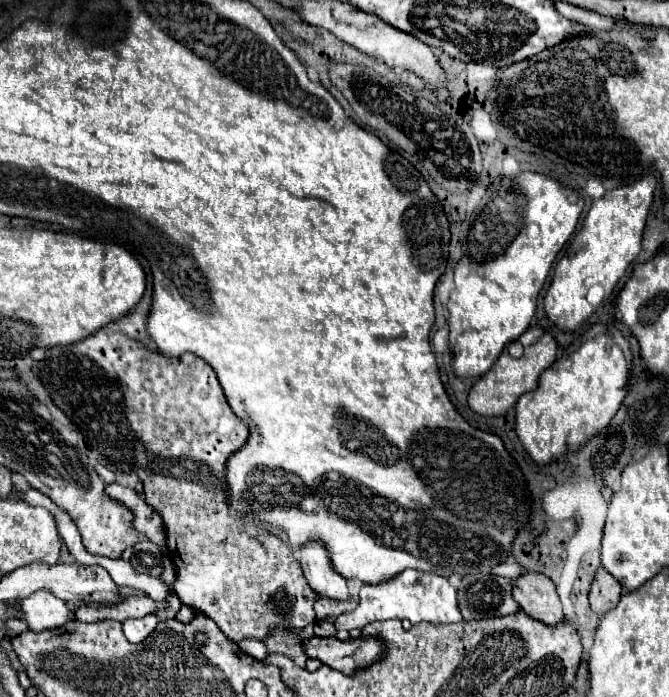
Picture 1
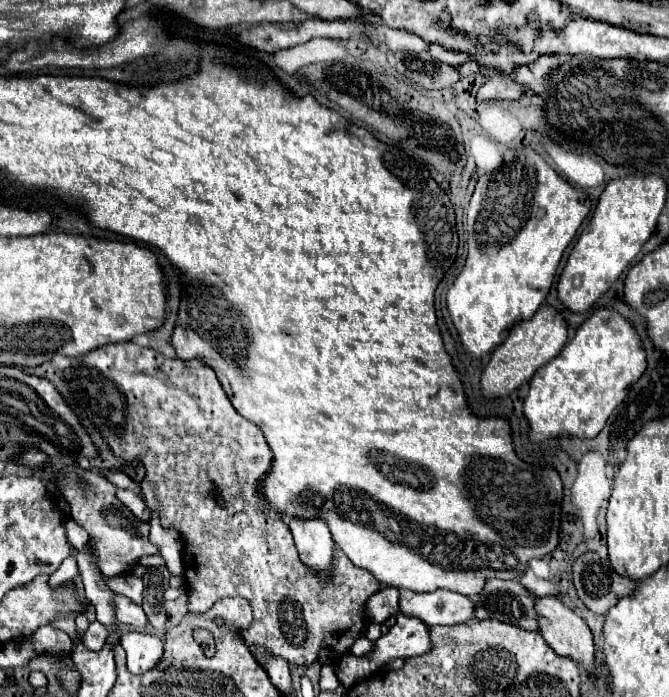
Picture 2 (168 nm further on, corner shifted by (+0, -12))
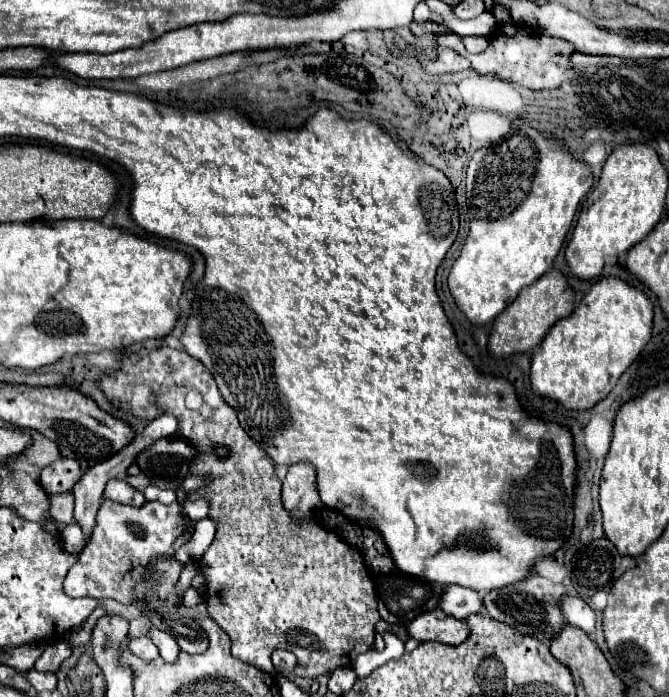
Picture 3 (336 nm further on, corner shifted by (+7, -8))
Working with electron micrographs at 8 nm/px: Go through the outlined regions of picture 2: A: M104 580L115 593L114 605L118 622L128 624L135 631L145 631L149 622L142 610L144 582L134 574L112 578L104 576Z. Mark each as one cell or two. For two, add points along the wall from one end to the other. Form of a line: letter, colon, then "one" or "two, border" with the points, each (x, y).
A: two, border (115, 594), (117, 592), (125, 595), (141, 606)

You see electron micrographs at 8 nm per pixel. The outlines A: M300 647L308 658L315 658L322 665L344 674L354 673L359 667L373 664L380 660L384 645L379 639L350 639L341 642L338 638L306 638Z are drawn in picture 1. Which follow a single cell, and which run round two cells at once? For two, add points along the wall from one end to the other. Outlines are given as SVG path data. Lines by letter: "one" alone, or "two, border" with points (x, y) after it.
A: one

